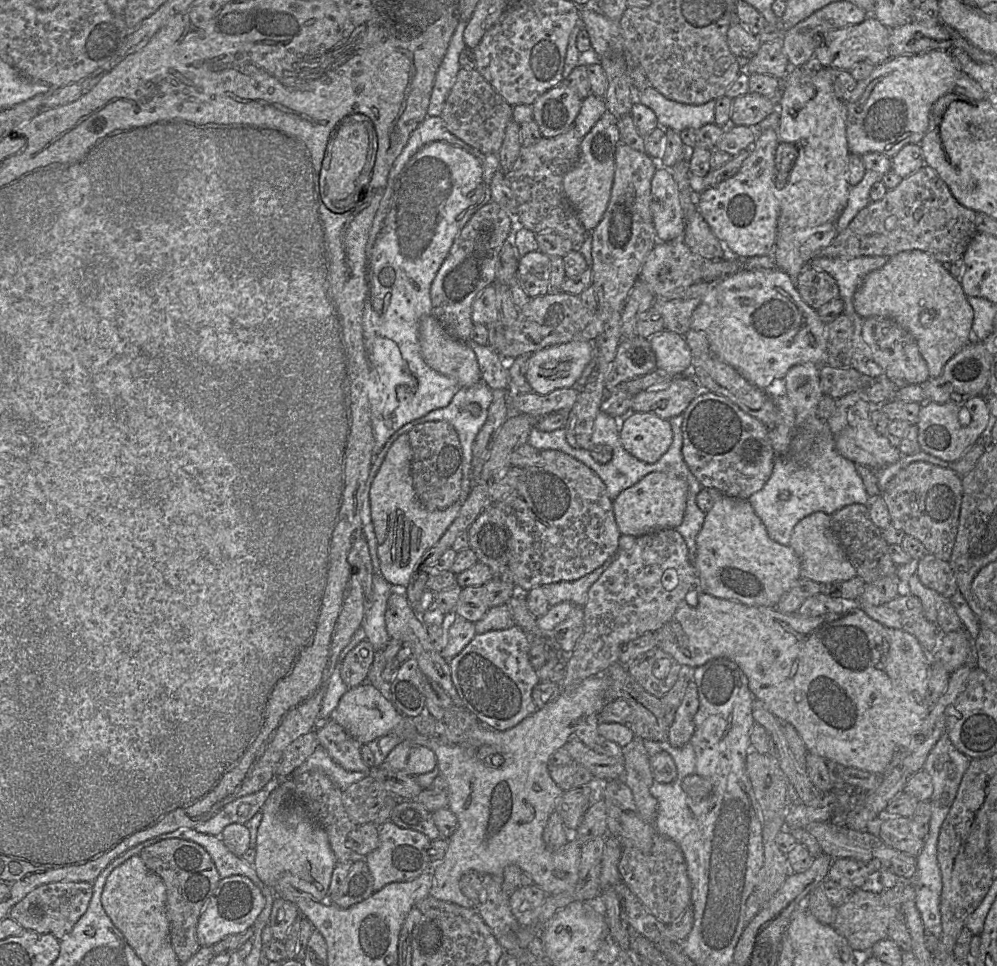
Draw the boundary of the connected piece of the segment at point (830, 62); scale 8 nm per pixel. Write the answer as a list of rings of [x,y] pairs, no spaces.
[[[873,14],[863,22],[830,31],[822,35],[822,42],[815,50],[814,62],[819,67],[832,67],[850,71],[857,63],[868,61],[875,66],[881,65],[891,58],[891,29],[883,25]]]

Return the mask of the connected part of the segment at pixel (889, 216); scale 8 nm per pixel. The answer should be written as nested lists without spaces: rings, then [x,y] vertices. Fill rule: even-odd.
[[[928,165],[905,177],[879,201],[871,201],[849,225],[838,232],[821,256],[884,256],[890,258],[903,251],[921,250],[941,263],[963,256],[978,232],[976,211],[960,203],[939,174]]]

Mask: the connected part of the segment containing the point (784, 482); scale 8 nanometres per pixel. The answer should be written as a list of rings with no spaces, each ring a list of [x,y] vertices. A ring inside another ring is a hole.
[[[765,391],[777,407],[777,423],[775,427],[768,428],[777,457],[770,478],[762,489],[748,498],[748,501],[765,525],[769,537],[779,544],[788,546],[795,525],[804,517],[818,511],[831,516],[835,511],[853,503],[868,505],[870,497],[857,471],[856,463],[841,455],[836,449],[827,420],[822,420],[819,424],[819,434],[810,455],[800,461],[788,460],[789,444],[796,431],[795,410],[786,395],[775,396]],[[783,490],[790,493],[787,500],[779,498]]]

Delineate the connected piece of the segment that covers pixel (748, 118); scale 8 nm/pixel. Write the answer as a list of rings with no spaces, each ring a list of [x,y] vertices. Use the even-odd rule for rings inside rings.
[[[748,92],[732,101],[731,125],[758,127],[771,113],[778,109],[780,94],[769,98],[754,92]]]

